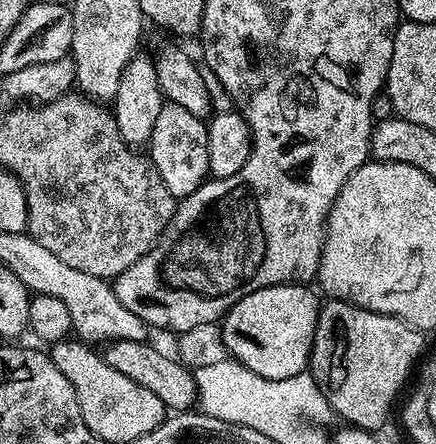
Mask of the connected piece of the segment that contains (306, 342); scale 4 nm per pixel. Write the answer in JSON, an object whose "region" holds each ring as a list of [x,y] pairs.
{"region":[[[305,283],[268,285],[251,295],[241,297],[239,303],[230,307],[219,325],[228,356],[243,367],[255,371],[255,375],[263,375],[272,381],[291,379],[291,375],[306,372],[310,368],[309,357],[313,353],[313,336],[319,312],[319,300],[309,288]]]}

